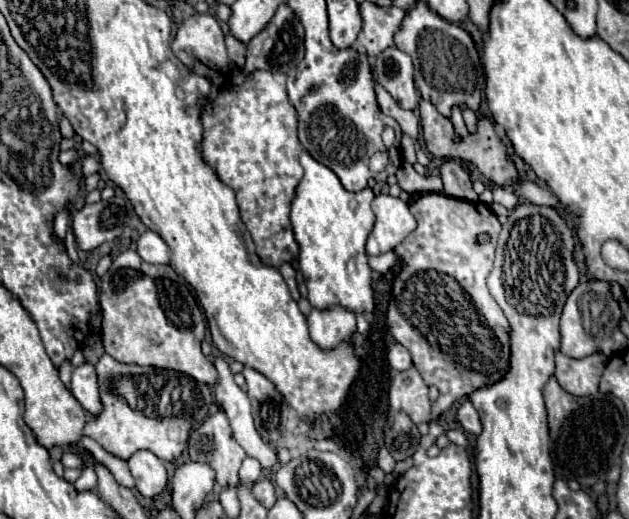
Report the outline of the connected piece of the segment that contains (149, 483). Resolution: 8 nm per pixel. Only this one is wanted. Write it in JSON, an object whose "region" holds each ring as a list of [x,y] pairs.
{"region":[[[138,450],[132,454],[128,464],[130,464],[130,472],[136,480],[136,488],[142,496],[154,498],[166,488],[166,484],[168,484],[166,466],[156,454],[152,454],[148,450]]]}

